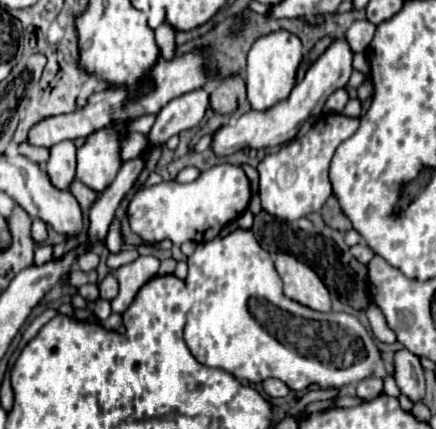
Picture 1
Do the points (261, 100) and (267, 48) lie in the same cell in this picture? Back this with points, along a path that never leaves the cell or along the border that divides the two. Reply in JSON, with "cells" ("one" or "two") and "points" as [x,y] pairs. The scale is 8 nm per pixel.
{"cells":"one","points":[[254,89]]}

